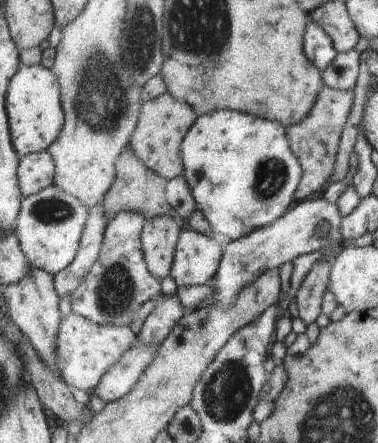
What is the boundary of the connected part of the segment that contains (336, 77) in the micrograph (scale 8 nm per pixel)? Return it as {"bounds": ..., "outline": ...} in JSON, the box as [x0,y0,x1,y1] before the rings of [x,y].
{"bounds":[324,50,361,92],"outline":[[[356,50],[340,53],[324,75],[326,85],[345,92],[355,91],[361,76],[361,53]]]}

